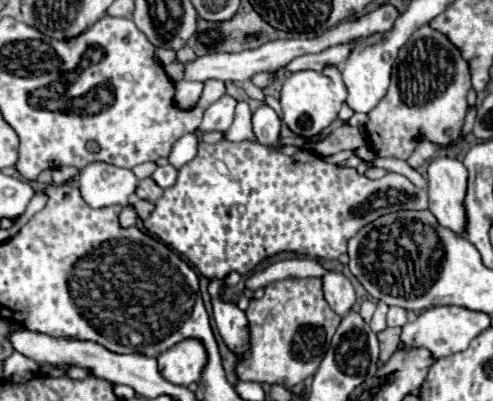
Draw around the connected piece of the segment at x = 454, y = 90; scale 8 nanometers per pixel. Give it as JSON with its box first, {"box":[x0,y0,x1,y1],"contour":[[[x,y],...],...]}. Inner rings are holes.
{"box":[367,25,471,159],"contour":[[[429,25],[419,27],[407,43],[399,49],[399,55],[395,59],[393,71],[391,71],[391,85],[381,103],[369,113],[367,133],[371,137],[371,147],[377,157],[397,157],[407,159],[417,141],[415,135],[421,131],[427,141],[447,145],[451,139],[455,139],[461,133],[463,119],[467,115],[467,93],[471,89],[471,73],[469,73],[469,61],[465,61],[459,53],[459,49],[439,31],[431,29]]]}

